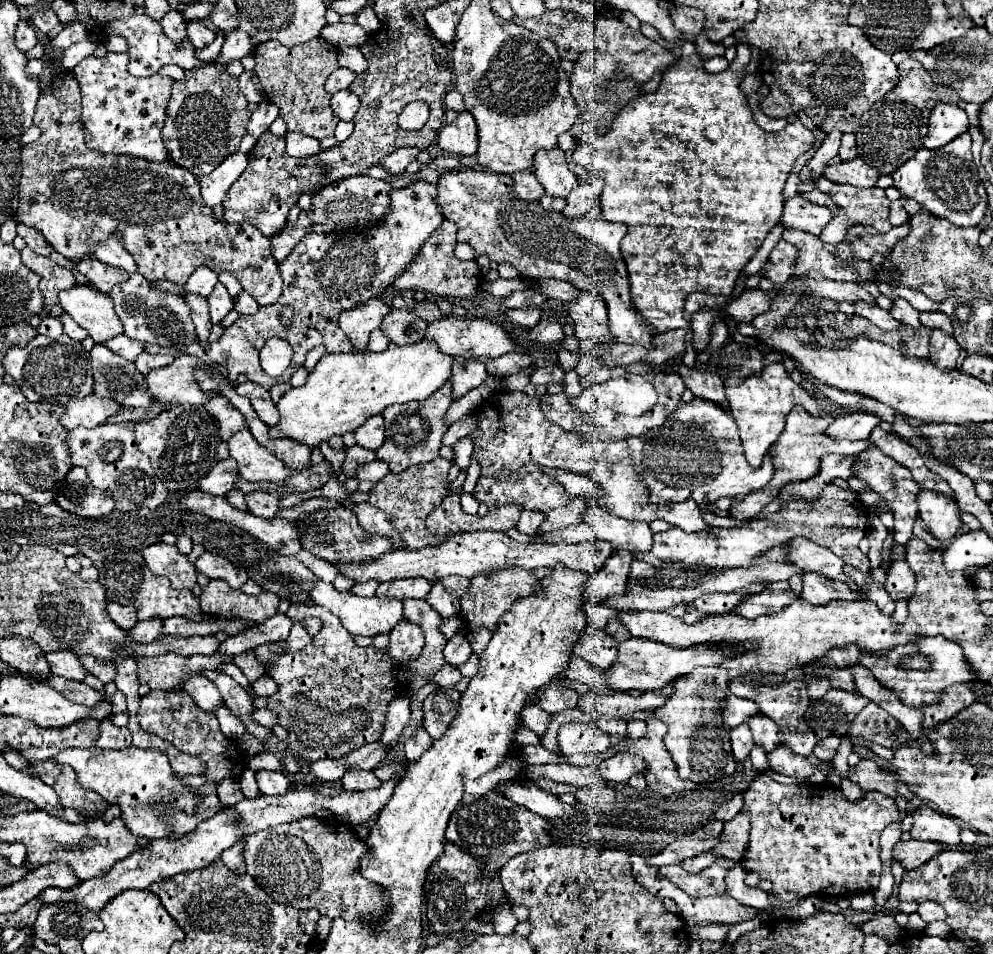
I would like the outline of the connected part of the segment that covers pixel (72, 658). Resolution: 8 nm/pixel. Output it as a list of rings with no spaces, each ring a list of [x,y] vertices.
[[[52,651],[46,653],[46,661],[52,669],[54,675],[64,677],[64,679],[72,679],[72,681],[84,681],[86,671],[78,661],[78,655],[74,653],[66,653],[66,651]]]

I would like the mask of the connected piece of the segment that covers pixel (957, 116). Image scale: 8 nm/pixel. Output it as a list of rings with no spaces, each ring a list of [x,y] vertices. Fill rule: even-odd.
[[[936,103],[930,115],[930,125],[928,125],[928,135],[924,139],[924,147],[938,149],[966,131],[968,131],[966,111],[962,111],[958,105]]]

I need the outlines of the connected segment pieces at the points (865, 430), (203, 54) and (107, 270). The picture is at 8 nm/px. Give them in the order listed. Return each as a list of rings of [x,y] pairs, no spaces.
[[[848,413],[848,415],[840,415],[824,433],[832,439],[848,439],[848,441],[860,441],[860,439],[868,439],[872,429],[876,425],[880,425],[880,417],[878,415],[870,415],[870,413]]]
[[[218,35],[210,45],[202,47],[202,49],[196,49],[196,57],[198,57],[200,61],[204,61],[204,63],[208,63],[208,61],[214,59],[214,57],[218,57],[218,53],[220,53],[220,49],[222,49],[222,41],[224,41],[224,35]]]
[[[84,259],[84,261],[76,263],[76,269],[80,273],[84,273],[90,279],[90,283],[96,289],[100,289],[102,293],[108,293],[116,283],[122,283],[130,277],[128,273],[124,273],[124,269],[110,267],[98,259]]]

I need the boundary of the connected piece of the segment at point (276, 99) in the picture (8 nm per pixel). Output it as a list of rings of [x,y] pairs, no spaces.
[[[314,37],[300,47],[284,47],[280,41],[266,41],[256,47],[256,75],[266,97],[280,107],[280,117],[286,121],[288,131],[300,131],[314,139],[324,139],[334,135],[334,127],[340,121],[332,107],[330,95],[324,91],[324,81],[334,73],[338,65],[338,49],[324,37]]]

